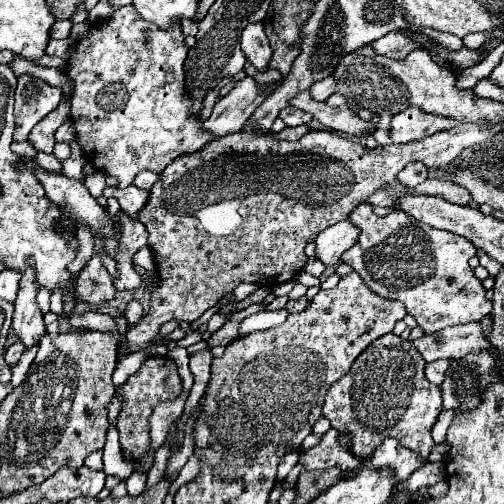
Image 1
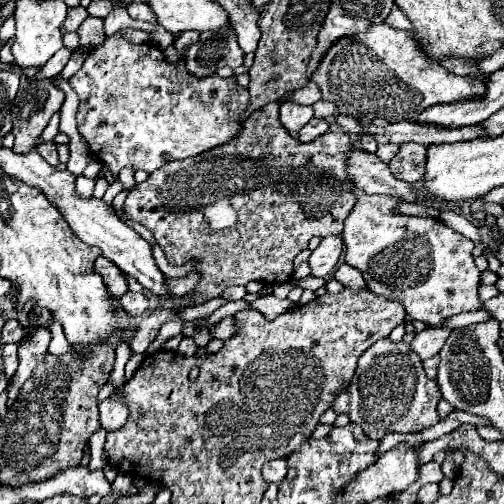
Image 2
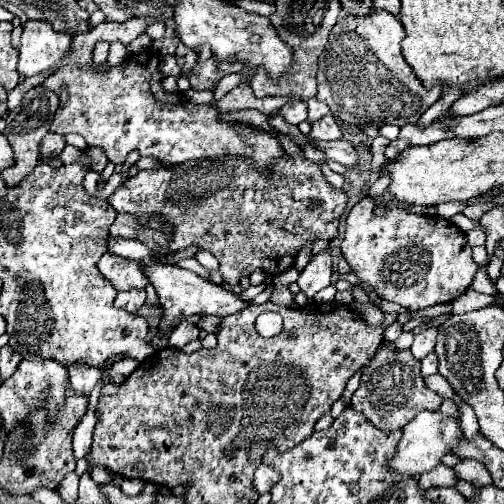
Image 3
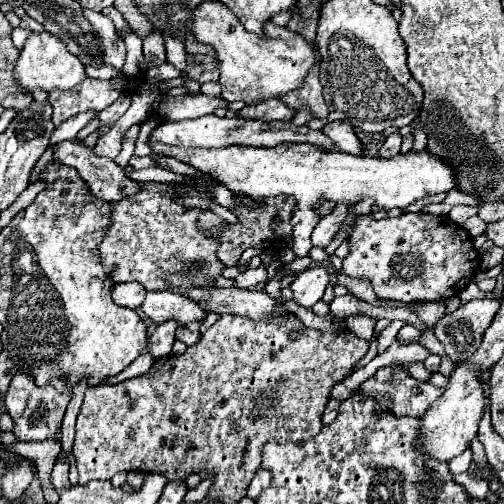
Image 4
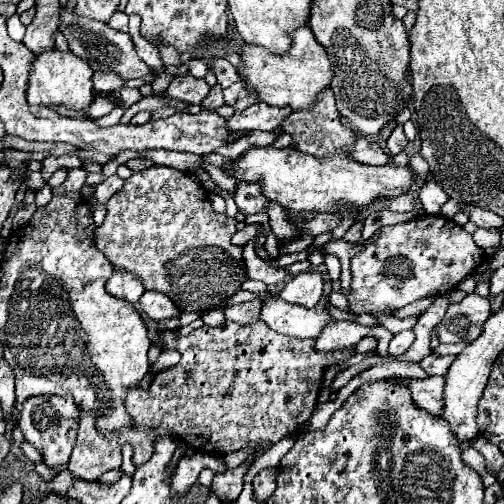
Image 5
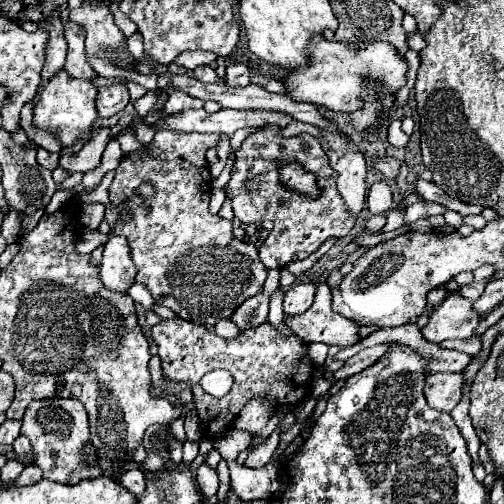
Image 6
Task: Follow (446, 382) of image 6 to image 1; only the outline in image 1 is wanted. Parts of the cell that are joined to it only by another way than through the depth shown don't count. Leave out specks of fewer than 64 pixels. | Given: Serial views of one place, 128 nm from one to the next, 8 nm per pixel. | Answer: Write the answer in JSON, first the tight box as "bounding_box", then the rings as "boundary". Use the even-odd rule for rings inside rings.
{"bounding_box":[322,334,442,458],"boundary":[[[384,334],[378,340],[374,340],[352,364],[350,372],[340,378],[326,394],[326,402],[322,408],[322,414],[330,420],[332,428],[336,428],[338,432],[350,432],[352,434],[352,452],[360,458],[370,456],[378,444],[382,444],[384,438],[396,438],[402,446],[412,448],[416,452],[420,452],[420,456],[428,458],[430,448],[432,448],[432,436],[430,430],[438,418],[438,414],[442,412],[442,392],[440,386],[428,382],[428,378],[424,376],[424,358],[420,356],[420,352],[410,344],[404,342],[400,336],[396,334]]]}

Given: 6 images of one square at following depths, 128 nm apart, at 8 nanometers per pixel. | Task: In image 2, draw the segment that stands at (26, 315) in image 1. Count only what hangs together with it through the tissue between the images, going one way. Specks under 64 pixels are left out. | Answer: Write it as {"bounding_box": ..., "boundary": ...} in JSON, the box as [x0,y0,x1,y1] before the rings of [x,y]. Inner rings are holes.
{"bounding_box":[6,328,50,408],"boundary":[[[38,328],[36,334],[32,336],[30,344],[28,346],[22,346],[18,348],[18,358],[20,358],[20,364],[18,364],[18,370],[16,374],[8,380],[8,386],[6,386],[6,394],[8,394],[8,408],[12,408],[22,384],[32,378],[32,370],[36,370],[38,364],[44,362],[46,354],[48,354],[48,344],[50,344],[50,332],[48,328]]]}

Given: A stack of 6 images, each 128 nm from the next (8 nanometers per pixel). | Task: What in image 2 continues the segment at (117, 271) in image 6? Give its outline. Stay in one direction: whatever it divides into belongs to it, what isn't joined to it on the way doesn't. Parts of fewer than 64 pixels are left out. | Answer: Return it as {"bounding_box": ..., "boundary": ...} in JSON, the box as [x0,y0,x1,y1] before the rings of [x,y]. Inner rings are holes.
{"bounding_box":[120,292,148,316],"boundary":[[[126,292],[124,296],[120,296],[120,304],[132,316],[138,316],[148,308],[148,300],[142,292]]]}

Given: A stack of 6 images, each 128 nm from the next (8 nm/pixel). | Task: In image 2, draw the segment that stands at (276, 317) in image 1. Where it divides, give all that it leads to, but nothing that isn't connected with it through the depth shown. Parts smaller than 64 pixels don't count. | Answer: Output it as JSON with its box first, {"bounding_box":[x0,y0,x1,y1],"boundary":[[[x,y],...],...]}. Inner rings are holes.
{"bounding_box":[212,318,236,340],"boundary":[[[222,318],[222,320],[214,326],[214,330],[212,330],[212,338],[226,340],[228,336],[234,336],[234,332],[236,332],[236,328],[234,328],[234,324],[232,324],[232,318]]]}

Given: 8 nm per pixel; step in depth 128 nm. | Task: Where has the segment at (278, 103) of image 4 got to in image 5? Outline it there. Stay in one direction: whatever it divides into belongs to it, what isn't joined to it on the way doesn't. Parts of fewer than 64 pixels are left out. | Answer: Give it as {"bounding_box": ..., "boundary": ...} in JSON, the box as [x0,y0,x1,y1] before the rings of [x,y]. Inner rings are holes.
{"bounding_box":[226,104,292,132],"boundary":[[[254,104],[246,110],[236,110],[234,116],[226,118],[226,128],[230,132],[242,132],[242,130],[266,130],[272,132],[278,128],[288,116],[292,114],[292,108],[276,108],[268,104]]]}

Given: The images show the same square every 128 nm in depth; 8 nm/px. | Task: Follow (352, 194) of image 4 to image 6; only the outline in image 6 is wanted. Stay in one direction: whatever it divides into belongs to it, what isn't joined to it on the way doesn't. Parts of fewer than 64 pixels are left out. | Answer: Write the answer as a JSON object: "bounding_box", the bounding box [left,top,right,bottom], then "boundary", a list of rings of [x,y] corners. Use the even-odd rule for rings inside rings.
{"bounding_box":[280,164,318,198],"boundary":[[[288,164],[280,170],[280,176],[284,180],[284,186],[296,190],[296,192],[304,192],[306,196],[316,198],[318,188],[316,188],[316,176],[312,176],[310,172],[304,172],[298,164]]]}

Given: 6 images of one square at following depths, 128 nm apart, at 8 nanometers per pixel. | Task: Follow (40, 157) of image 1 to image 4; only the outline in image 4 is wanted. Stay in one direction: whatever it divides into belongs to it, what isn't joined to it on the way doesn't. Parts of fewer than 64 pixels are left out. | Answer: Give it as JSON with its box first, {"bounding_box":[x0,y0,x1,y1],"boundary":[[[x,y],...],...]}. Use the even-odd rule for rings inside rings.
{"bounding_box":[50,112,98,146],"boundary":[[[82,112],[82,114],[76,114],[76,116],[72,116],[70,120],[66,120],[66,122],[62,122],[56,130],[54,130],[54,134],[52,134],[52,138],[50,138],[50,146],[54,146],[54,142],[64,142],[64,140],[74,140],[76,138],[76,134],[92,120],[92,118],[96,118],[98,116],[98,112]]]}

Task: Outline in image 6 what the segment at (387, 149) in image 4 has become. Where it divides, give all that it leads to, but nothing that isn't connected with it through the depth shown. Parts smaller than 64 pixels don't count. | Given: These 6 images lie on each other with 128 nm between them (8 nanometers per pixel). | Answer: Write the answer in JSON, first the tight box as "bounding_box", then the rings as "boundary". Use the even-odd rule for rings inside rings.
{"bounding_box":[388,120,408,148],"boundary":[[[394,120],[394,122],[390,124],[390,128],[388,128],[388,142],[390,142],[392,146],[396,146],[396,148],[406,146],[408,136],[402,132],[402,128],[400,128],[400,120]]]}

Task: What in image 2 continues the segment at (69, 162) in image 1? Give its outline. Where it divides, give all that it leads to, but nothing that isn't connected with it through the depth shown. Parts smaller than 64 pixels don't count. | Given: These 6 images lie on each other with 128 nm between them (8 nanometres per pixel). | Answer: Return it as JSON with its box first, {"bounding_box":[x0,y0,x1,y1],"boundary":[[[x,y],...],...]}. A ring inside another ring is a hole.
{"bounding_box":[76,175,95,198],"boundary":[[[79,175],[76,178],[76,191],[83,198],[93,197],[95,182],[92,179],[86,178],[84,175]]]}

